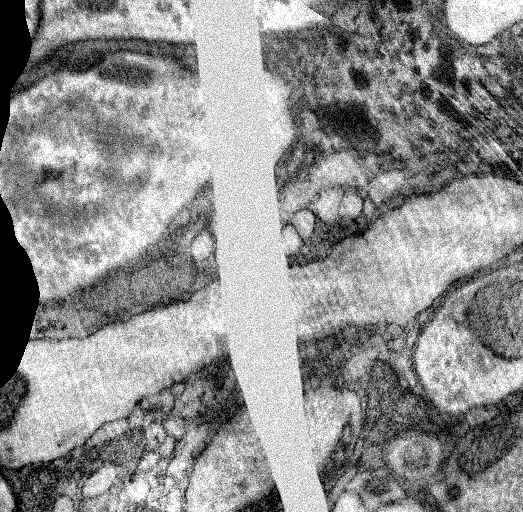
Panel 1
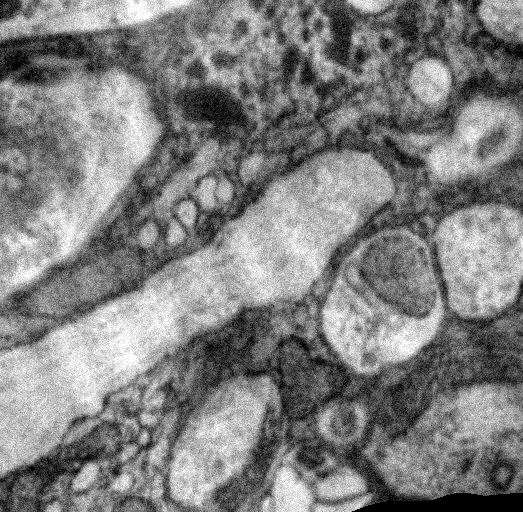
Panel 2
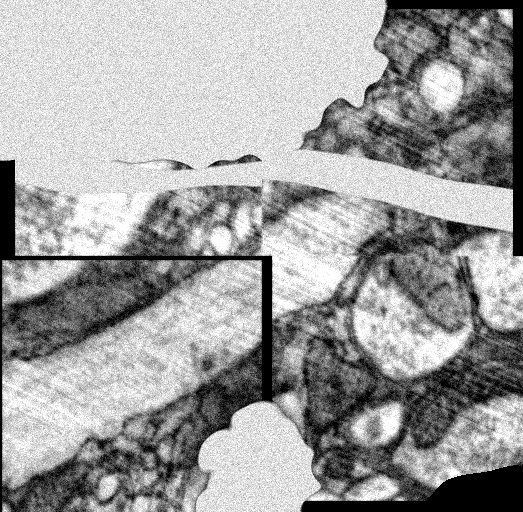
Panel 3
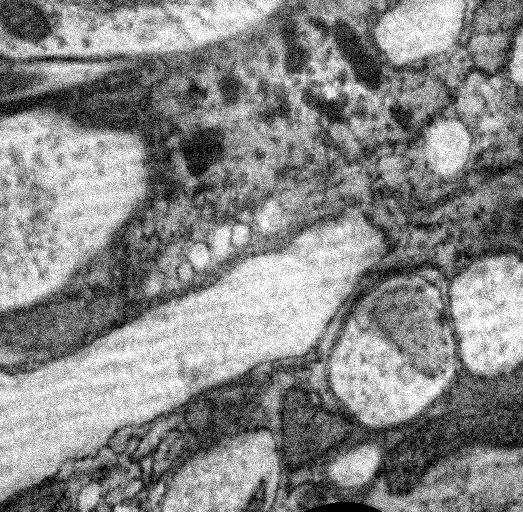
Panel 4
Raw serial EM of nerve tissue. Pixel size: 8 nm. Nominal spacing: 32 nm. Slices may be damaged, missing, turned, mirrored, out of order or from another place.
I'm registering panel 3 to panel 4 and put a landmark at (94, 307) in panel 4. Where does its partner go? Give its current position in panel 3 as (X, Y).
(104, 293)

